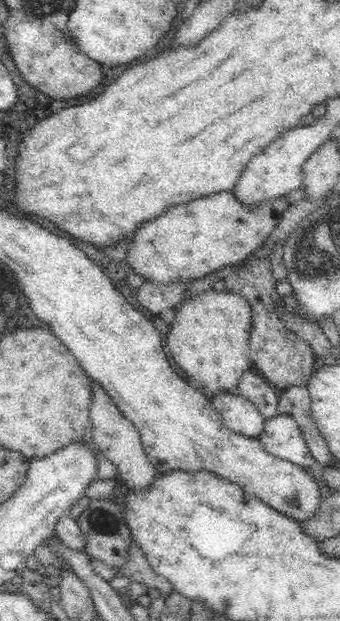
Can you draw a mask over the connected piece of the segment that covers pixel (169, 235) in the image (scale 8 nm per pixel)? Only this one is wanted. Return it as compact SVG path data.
M219 191L197 197L141 226L133 237L126 260L128 267L147 280L173 281L177 277L202 278L253 256L270 243L277 225L293 204L293 193L266 197L245 204L237 192Z

